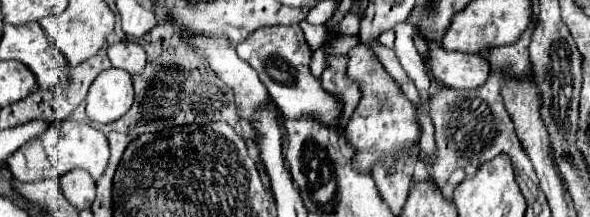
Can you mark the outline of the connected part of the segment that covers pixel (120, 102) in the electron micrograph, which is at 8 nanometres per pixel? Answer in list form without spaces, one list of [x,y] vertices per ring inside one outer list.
[[[109,67],[97,75],[87,93],[87,117],[95,123],[111,123],[133,105],[131,73]]]

